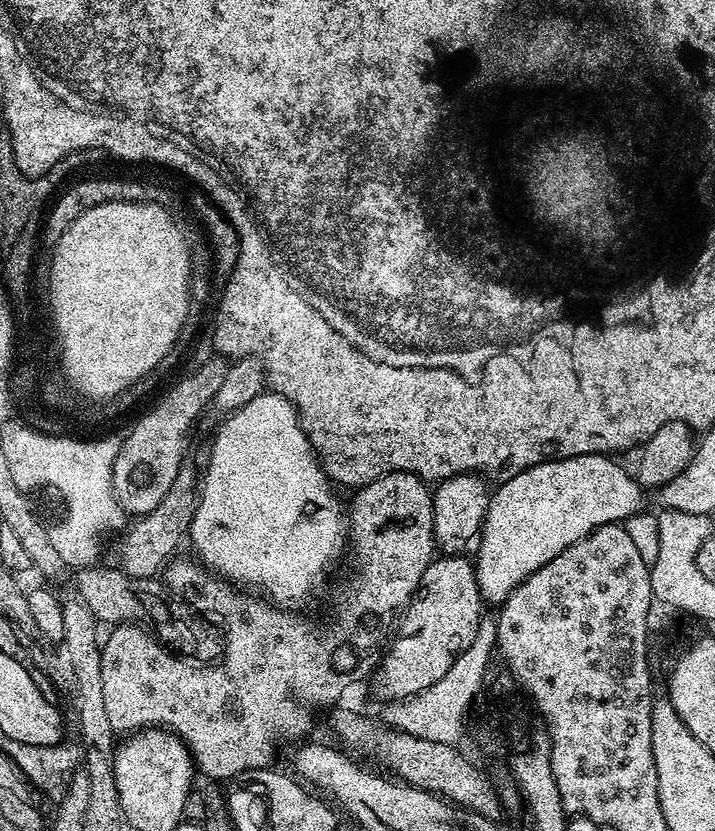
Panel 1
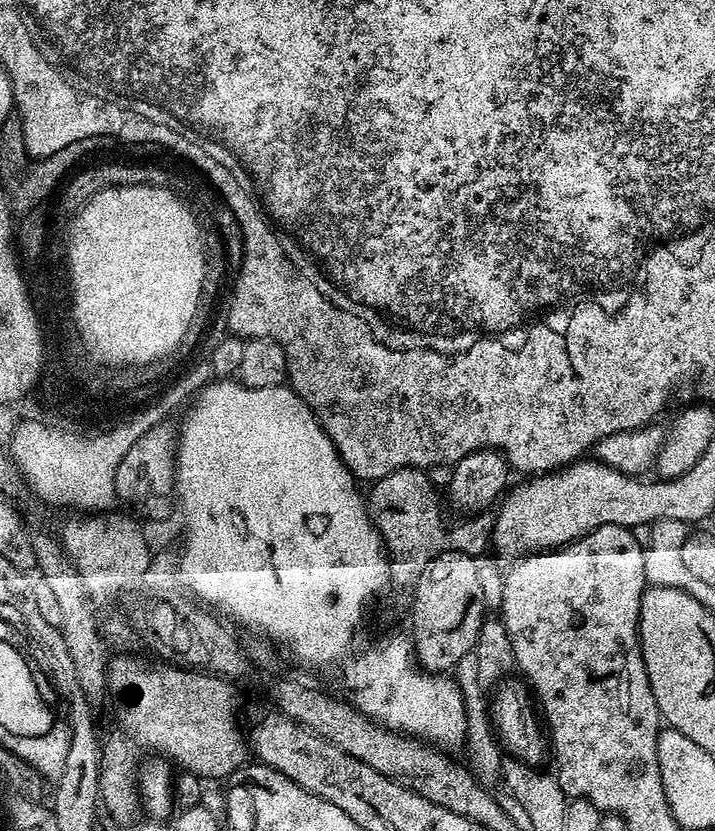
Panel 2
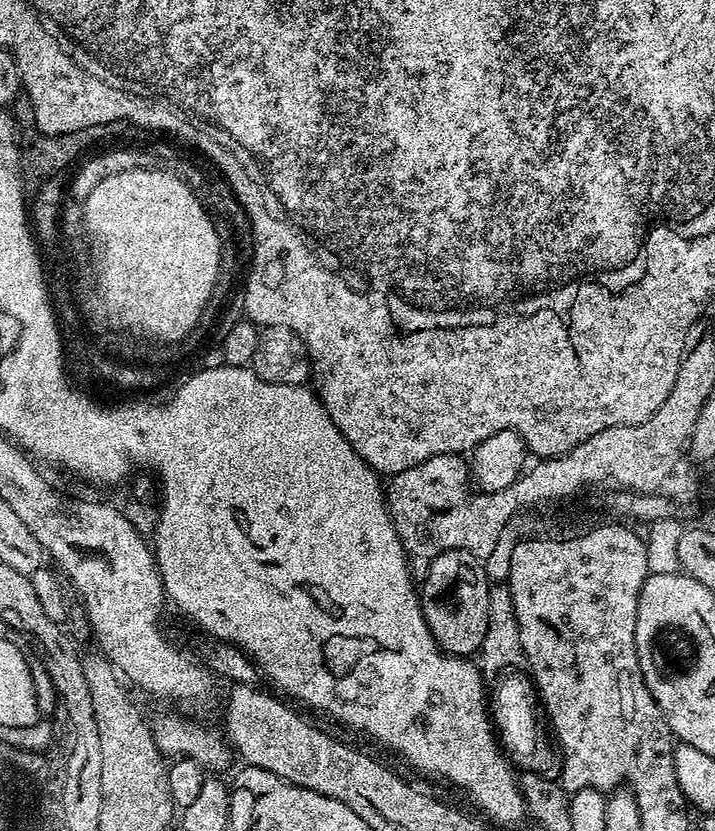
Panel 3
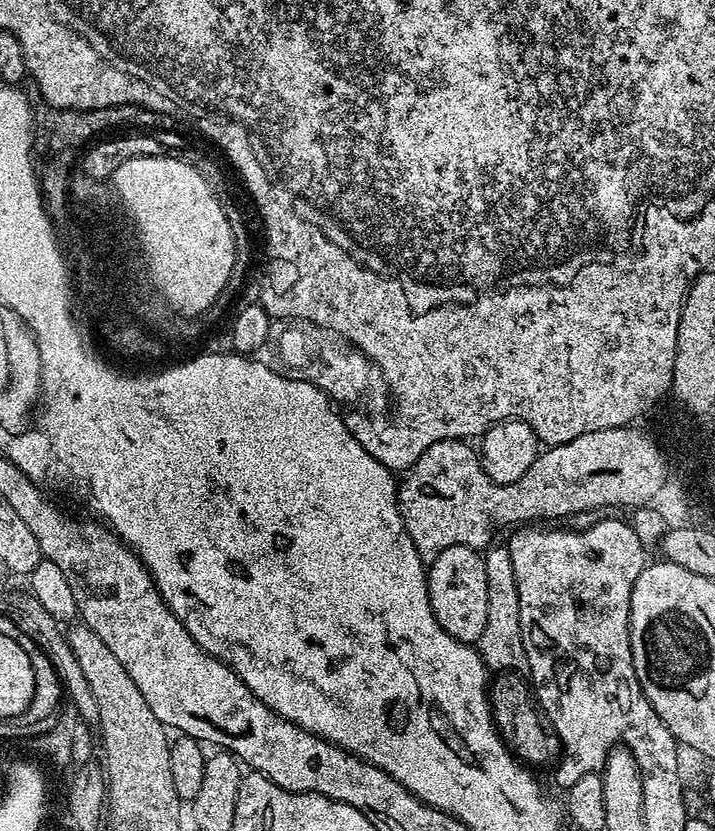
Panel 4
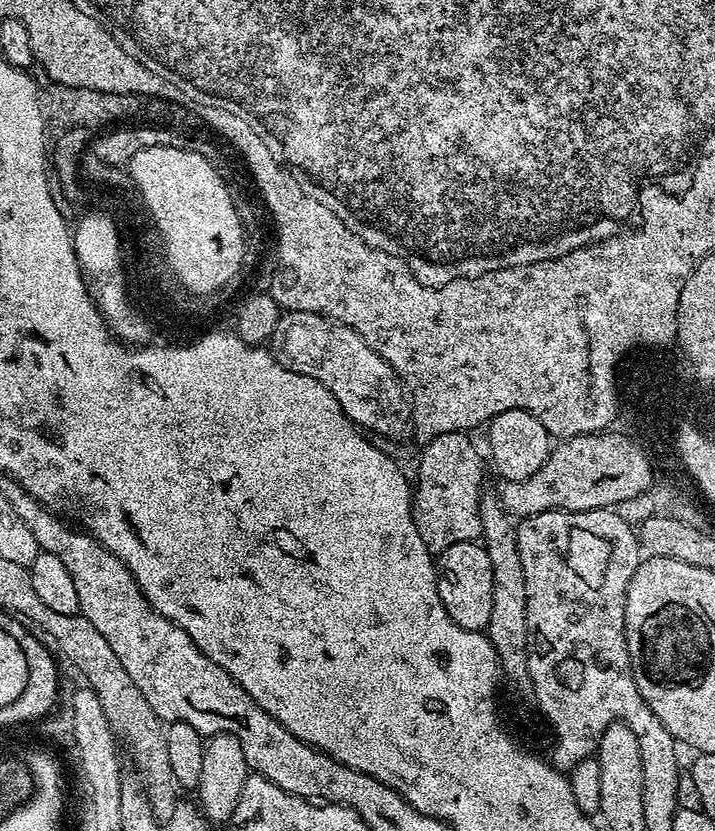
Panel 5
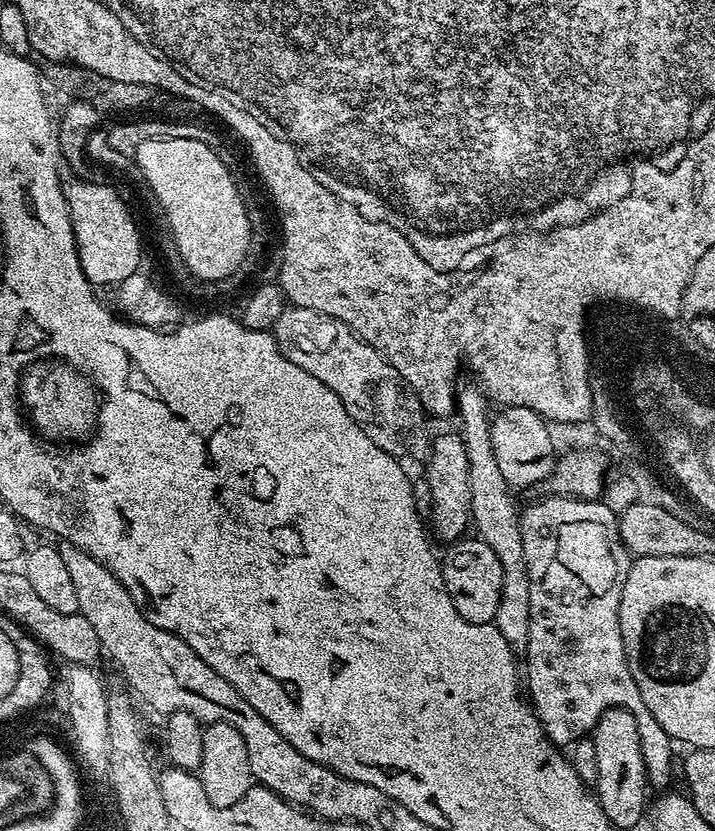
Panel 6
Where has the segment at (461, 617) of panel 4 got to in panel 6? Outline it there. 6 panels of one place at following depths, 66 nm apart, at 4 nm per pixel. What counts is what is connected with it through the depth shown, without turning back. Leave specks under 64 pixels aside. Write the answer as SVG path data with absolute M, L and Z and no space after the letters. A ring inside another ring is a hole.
M461 538L451 545L452 548L442 556L440 573L446 586L446 594L450 594L450 602L454 602L454 610L466 618L466 622L490 624L496 619L498 602L502 594L502 566L494 555L494 550L486 546L478 538Z

